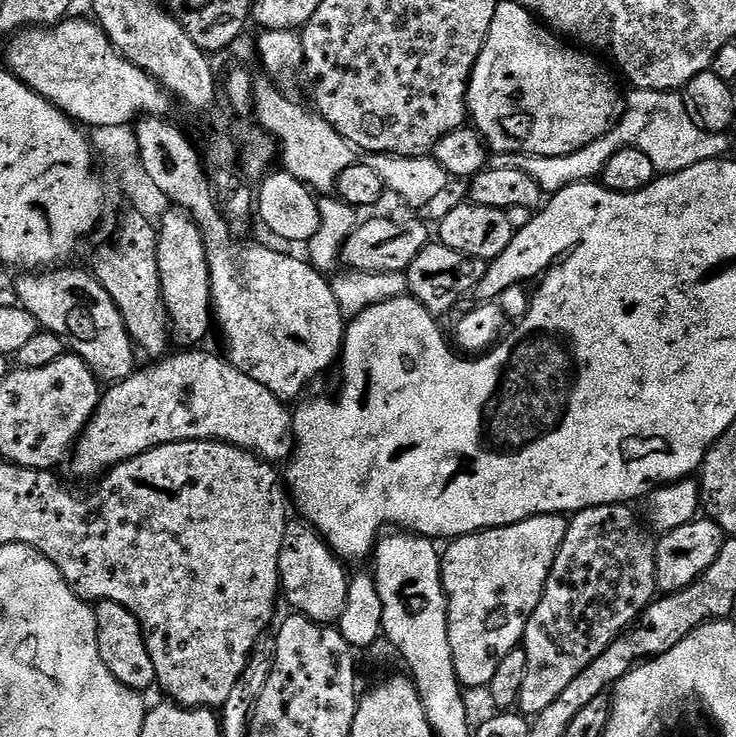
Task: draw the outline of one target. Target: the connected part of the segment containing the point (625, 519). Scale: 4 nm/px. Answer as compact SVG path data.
M607 504L587 508L568 520L568 533L554 558L542 598L524 631L526 678L522 678L519 711L525 717L539 717L570 682L590 666L621 635L628 623L652 603L657 595L656 546L645 521L631 512L628 504Z

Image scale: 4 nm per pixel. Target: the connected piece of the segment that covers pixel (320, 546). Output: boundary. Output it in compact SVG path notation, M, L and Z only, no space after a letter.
M303 518L289 519L286 526L286 534L282 534L282 554L278 554L278 566L280 567L280 587L283 595L288 595L288 600L293 604L299 615L310 618L319 624L335 625L342 618L348 601L348 586L350 572L347 572L345 561L333 552L320 531L313 524Z

